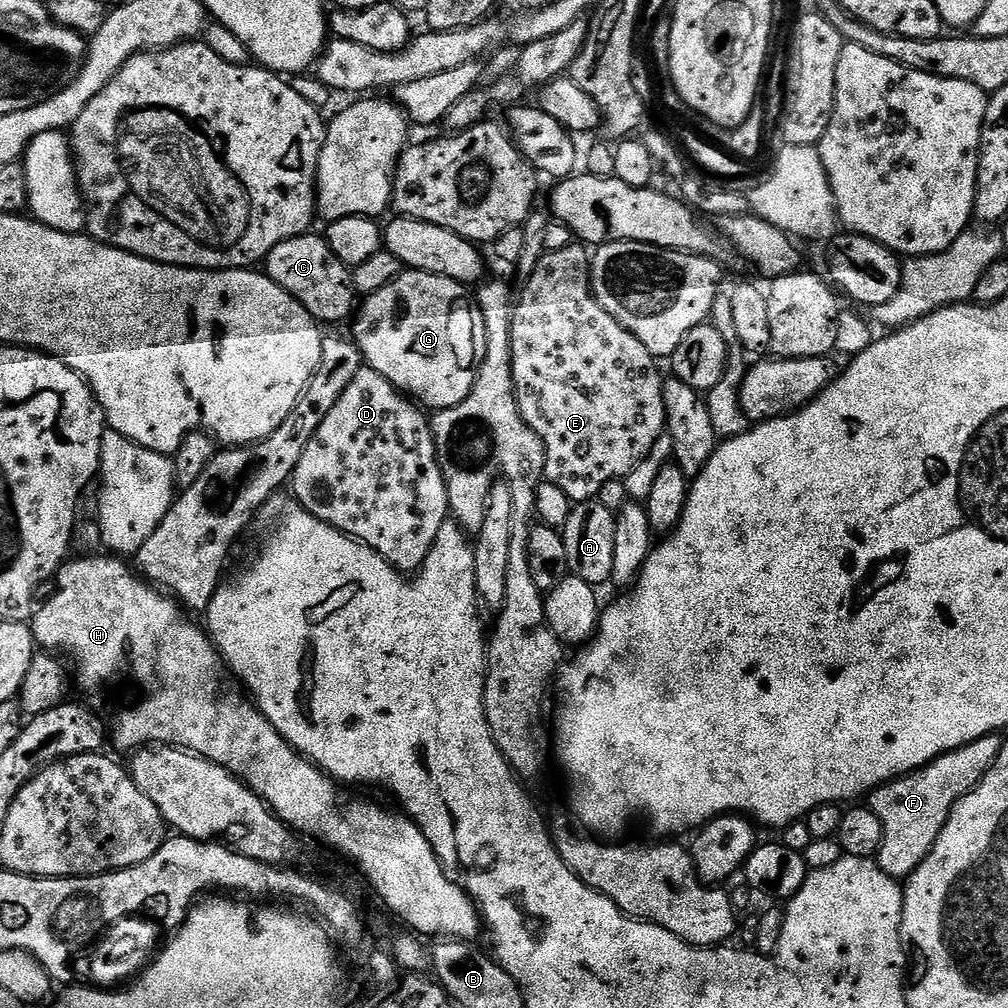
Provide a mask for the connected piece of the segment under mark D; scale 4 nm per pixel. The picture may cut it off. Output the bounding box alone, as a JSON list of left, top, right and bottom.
[290,366,450,574]

